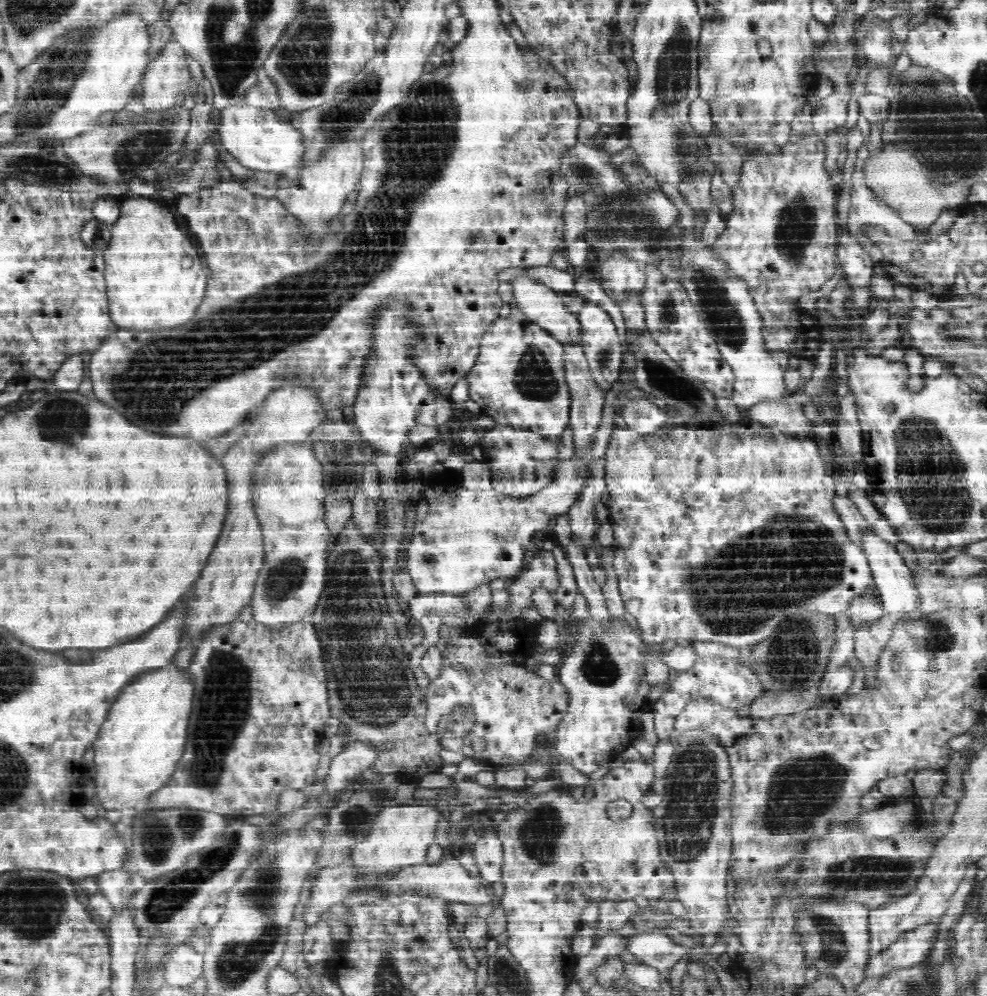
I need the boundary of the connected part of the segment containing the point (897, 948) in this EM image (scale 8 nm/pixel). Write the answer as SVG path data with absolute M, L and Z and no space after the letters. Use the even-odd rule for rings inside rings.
M920 926L920 928L906 932L890 948L870 955L862 968L863 980L886 978L894 972L921 964L935 938L932 932L938 932L938 930L934 930L934 926Z

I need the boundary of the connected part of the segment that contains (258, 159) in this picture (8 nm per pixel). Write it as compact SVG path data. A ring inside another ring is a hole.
M236 105L223 113L221 138L230 156L254 171L261 171L274 177L283 175L290 168L301 167L306 156L304 134L292 122L282 120L272 109L262 109L250 105Z

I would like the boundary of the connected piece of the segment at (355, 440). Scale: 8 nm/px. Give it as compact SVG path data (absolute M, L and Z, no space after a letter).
M324 419L316 426L313 426L307 434L310 442L334 442L340 440L350 446L357 446L359 443L359 434L354 423L346 420L327 420Z

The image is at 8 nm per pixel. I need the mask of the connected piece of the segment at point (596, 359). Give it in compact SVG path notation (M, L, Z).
M594 302L582 306L578 320L580 320L580 334L582 334L586 360L588 360L590 366L589 376L592 376L593 384L598 386L599 392L608 392L621 375L620 360L622 358L620 358L620 354L622 354L622 350L620 350L620 334L616 330L616 326L612 324L610 316Z

